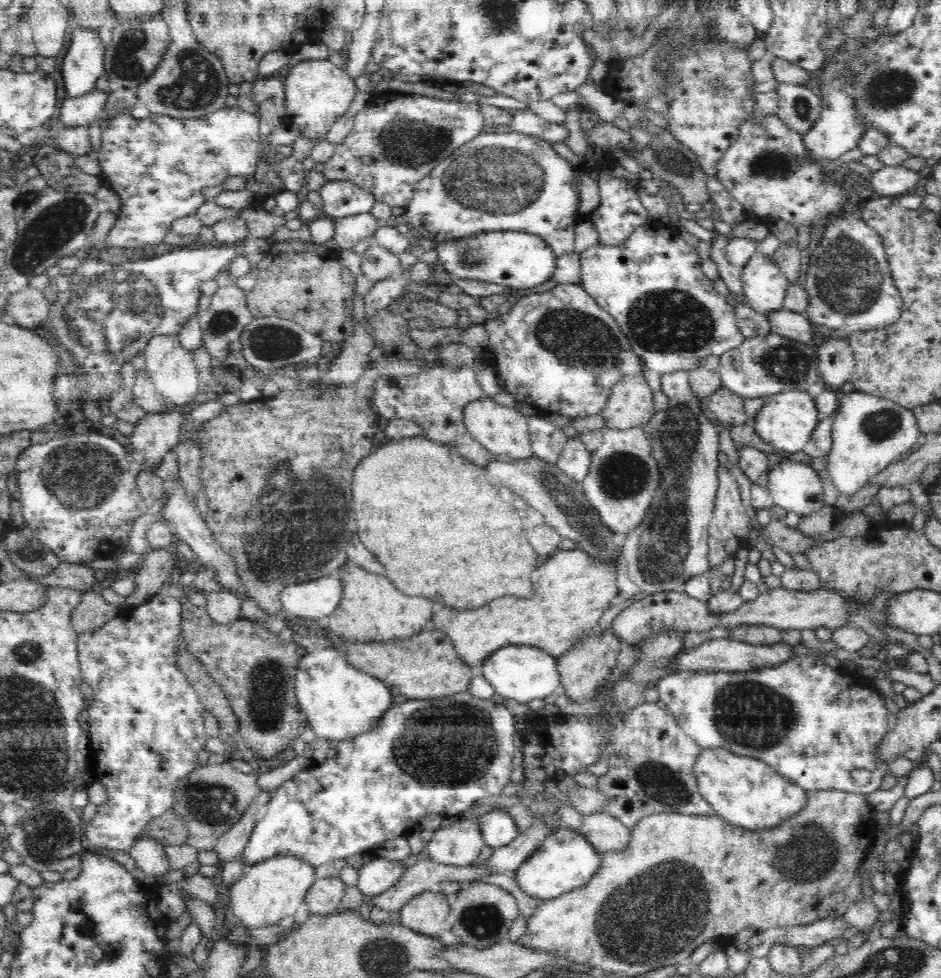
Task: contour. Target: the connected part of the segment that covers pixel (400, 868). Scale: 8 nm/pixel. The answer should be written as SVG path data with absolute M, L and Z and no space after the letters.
M376 855L358 869L359 878L356 886L365 895L380 894L398 884L406 870L402 861L388 860Z

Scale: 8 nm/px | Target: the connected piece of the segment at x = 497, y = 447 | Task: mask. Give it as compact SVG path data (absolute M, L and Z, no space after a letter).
M491 398L473 400L464 407L463 423L467 431L492 454L507 455L512 460L534 455L527 418L516 407L498 404Z

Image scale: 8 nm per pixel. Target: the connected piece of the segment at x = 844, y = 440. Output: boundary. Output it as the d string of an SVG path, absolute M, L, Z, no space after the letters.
M852 391L848 394L839 394L839 408L832 415L833 429L831 432L832 446L826 455L826 470L824 475L834 483L840 494L854 494L860 488L868 485L884 468L900 459L900 454L912 450L912 446L917 443L919 429L916 417L912 409L904 408L897 402L886 400L872 393L862 391Z

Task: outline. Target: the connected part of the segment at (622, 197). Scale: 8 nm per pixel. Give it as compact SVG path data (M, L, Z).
M602 172L595 183L600 190L600 204L588 219L598 232L598 245L623 244L636 231L636 228L649 222L648 212L640 202L637 190L623 177L617 178Z

